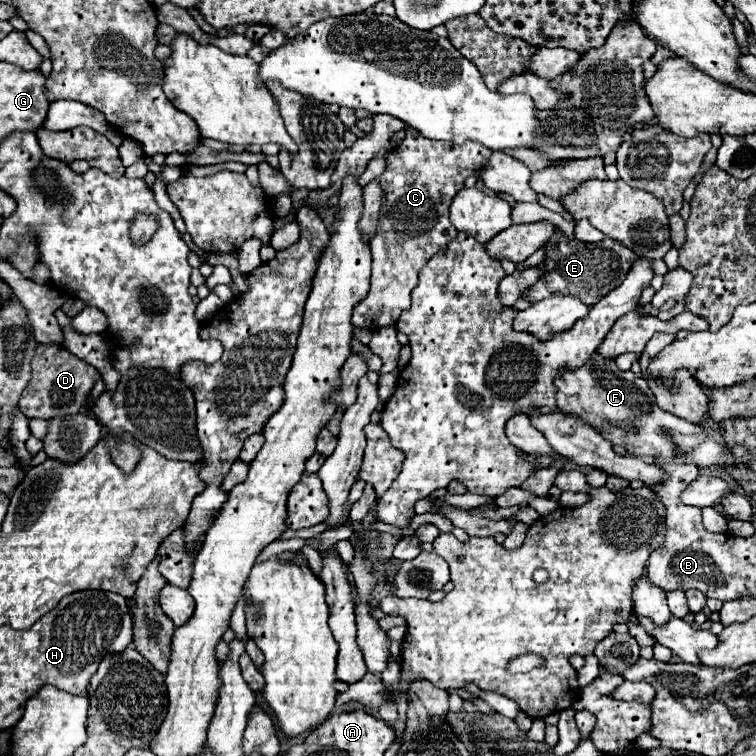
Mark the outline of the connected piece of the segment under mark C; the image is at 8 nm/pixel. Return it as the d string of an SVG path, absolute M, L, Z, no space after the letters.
M407 128L405 140L389 152L385 172L377 178L383 190L377 228L387 230L379 230L371 238L371 290L367 298L353 308L353 326L369 330L393 326L401 312L411 306L411 290L417 286L419 270L433 256L443 254L447 244L457 236L457 228L449 220L449 206L455 194L463 188L465 178L477 174L489 156L491 150L483 148L483 144L467 142L459 146L435 142L415 128Z

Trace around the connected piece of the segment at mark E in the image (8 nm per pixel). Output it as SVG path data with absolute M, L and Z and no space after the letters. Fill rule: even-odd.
M563 236L561 242L553 248L547 250L547 258L541 264L545 274L537 280L535 286L531 286L525 296L531 302L543 300L549 294L571 294L577 296L583 304L593 306L597 304L607 292L611 292L613 288L617 288L625 274L629 272L631 264L639 260L629 248L625 248L623 244L615 242L615 240L601 240L597 244L587 244L587 242L579 242L575 238L567 238ZM621 262L623 262L623 270L621 270Z

